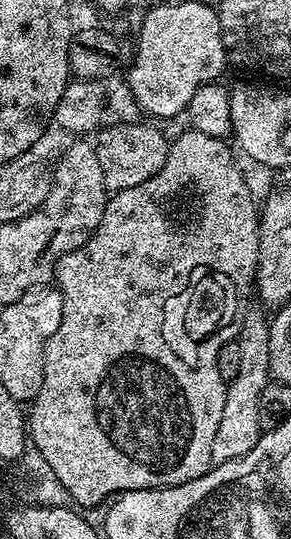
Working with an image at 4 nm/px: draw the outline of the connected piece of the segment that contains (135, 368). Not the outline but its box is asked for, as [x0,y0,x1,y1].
[26,128,261,506]

